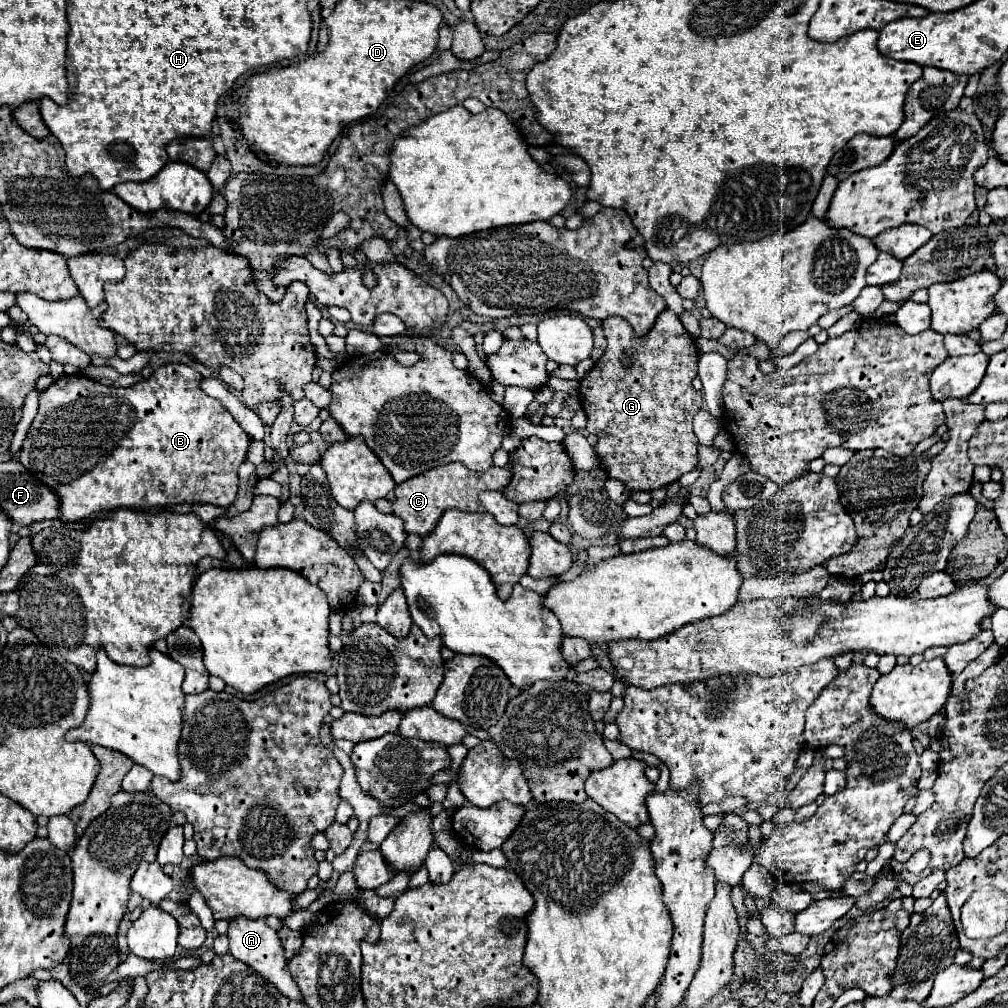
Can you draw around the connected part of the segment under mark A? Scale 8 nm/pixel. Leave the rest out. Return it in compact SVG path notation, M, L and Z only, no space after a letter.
M246 917L232 919L230 929L228 929L228 939L230 939L230 953L236 959L240 959L246 965L250 965L252 969L256 969L262 977L266 977L290 1001L296 1001L296 1003L302 1003L302 1005L306 1003L302 991L298 989L298 985L296 985L296 981L294 981L294 977L288 969L284 945L282 945L278 933L266 925L266 919L246 919Z

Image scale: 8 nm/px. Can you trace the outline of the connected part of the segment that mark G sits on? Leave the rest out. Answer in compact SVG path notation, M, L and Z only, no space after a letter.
M670 309L660 313L646 335L636 335L622 317L604 319L602 329L608 347L578 387L588 415L586 431L598 435L594 453L608 477L622 481L628 491L668 487L698 463L692 415L704 399L692 387L698 363L696 343Z

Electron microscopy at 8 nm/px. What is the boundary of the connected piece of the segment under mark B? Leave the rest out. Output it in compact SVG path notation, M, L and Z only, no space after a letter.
M168 363L160 369L156 369L148 379L138 381L136 385L130 385L130 387L102 385L86 375L64 375L58 381L54 381L46 391L42 391L38 415L30 425L30 431L24 439L18 461L24 467L28 467L28 471L36 473L36 477L40 477L40 481L50 485L60 495L60 501L62 501L60 503L60 517L66 523L76 523L76 521L90 517L92 513L110 511L110 509L118 509L118 507L154 509L154 507L174 507L180 503L188 503L188 505L212 503L216 507L228 507L236 499L238 467L246 461L246 451L248 451L252 439L246 435L246 431L240 427L240 423L230 415L230 411L218 399L214 399L202 391L200 381L202 381L202 375L184 363Z

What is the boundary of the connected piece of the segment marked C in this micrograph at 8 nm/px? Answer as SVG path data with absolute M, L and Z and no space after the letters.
M448 463L444 467L434 467L422 475L416 475L400 485L396 485L396 489L394 489L396 499L394 501L378 499L374 505L382 513L390 513L390 515L400 517L404 521L406 533L416 533L420 537L426 537L436 527L440 515L446 509L456 507L460 511L480 511L478 493L486 491L486 489L500 491L508 485L510 477L512 477L512 471L508 467L492 465L486 473L476 473L460 463Z

